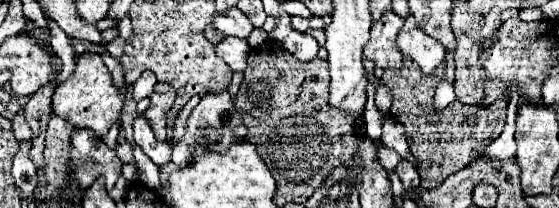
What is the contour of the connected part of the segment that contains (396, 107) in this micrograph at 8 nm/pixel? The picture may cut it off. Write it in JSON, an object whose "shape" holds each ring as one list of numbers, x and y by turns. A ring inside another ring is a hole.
{"shape":[[407,58,403,60,403,66,399,70,385,70,381,82,389,88,393,104,389,110,389,116,405,126,407,144,411,152,419,160,419,176,421,176,421,188,435,188,439,186,449,174,455,174,457,170,463,170,477,152,483,150,487,140,493,140,501,134,505,124,505,112,507,112,507,98,497,98,491,106,463,106,459,102,455,104,455,112,435,112,431,110,435,86,443,76,441,64,433,74,423,74,417,66,413,66],[465,118,475,118,475,124,467,124]]}

